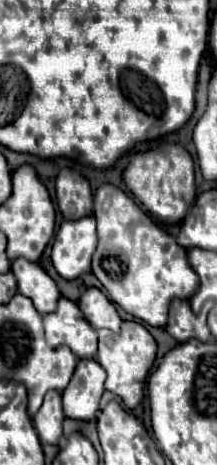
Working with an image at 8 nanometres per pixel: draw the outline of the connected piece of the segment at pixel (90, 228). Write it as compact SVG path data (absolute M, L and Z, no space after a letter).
M82 217L76 221L62 221L52 245L54 269L64 279L76 279L90 271L92 253L96 251L96 219Z

